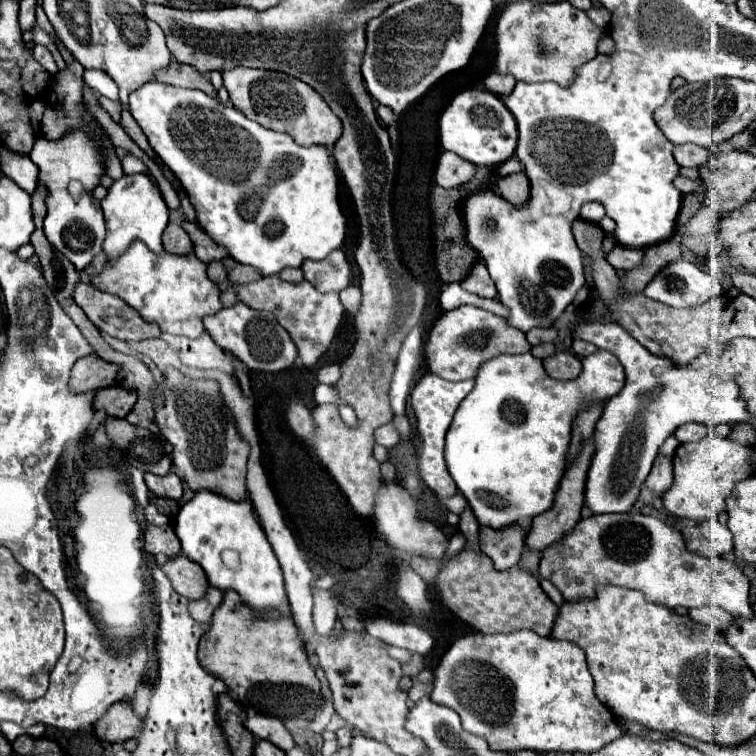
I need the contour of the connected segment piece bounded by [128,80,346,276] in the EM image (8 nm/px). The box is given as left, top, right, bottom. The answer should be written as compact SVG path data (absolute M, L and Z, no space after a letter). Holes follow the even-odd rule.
M146 82L142 84L140 88L136 88L132 94L130 94L130 100L128 100L128 110L130 114L134 116L134 120L138 122L138 126L142 128L142 132L146 134L152 150L162 158L162 162L176 174L176 178L180 180L180 184L184 186L188 198L190 198L190 204L194 206L196 210L196 222L198 226L222 248L226 248L228 256L234 258L236 262L240 264L246 264L246 266L254 266L262 276L274 276L274 274L280 274L284 268L300 268L302 262L306 258L310 260L324 260L332 250L336 250L342 240L344 240L344 234L346 234L346 218L340 210L340 204L338 204L338 178L336 178L336 168L334 164L330 162L328 158L328 152L326 148L322 146L310 146L310 148L304 148L304 146L298 146L288 134L282 134L282 132L274 132L274 130L268 130L264 126L260 126L258 122L254 120L248 120L242 112L238 112L236 108L228 108L220 102L216 102L214 98L210 98L208 94L200 92L200 90L190 90L190 88L180 88L180 86L170 86L170 84L162 84L162 82ZM240 170L250 170L246 176L240 176L242 172Z

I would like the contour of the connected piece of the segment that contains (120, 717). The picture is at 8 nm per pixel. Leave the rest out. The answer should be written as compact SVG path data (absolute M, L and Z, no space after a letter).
M118 702L116 706L110 706L108 712L94 724L94 732L100 740L106 742L124 742L134 738L140 732L142 720L134 714L132 724L132 708L128 702Z

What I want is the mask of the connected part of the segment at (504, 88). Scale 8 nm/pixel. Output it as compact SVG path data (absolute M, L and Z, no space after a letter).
M492 72L484 80L484 88L492 94L498 94L500 98L506 98L508 94L512 94L514 86L516 86L516 80L512 76L502 76L502 74L496 74L496 72Z

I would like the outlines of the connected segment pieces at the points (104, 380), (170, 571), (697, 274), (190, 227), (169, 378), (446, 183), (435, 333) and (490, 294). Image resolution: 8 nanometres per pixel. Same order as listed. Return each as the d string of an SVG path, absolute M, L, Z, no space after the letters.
M98 356L80 358L70 374L70 392L72 394L86 394L108 388L114 384L118 366L104 362Z
M184 554L168 558L166 564L162 564L160 568L170 578L174 590L186 598L192 600L202 598L204 592L208 590L208 580L204 570L196 562L188 560Z
M686 260L670 262L644 288L644 296L676 308L700 306L722 292L724 288L716 276Z
M184 220L184 222L182 222L182 228L188 232L188 236L190 236L192 244L194 244L194 254L196 254L196 258L198 258L200 262L210 264L210 262L214 262L214 260L226 258L224 250L220 250L194 222Z
M170 370L164 378L160 378L158 388L164 400L156 400L156 422L160 426L162 436L174 446L172 450L172 466L182 472L182 480L194 490L208 490L220 494L228 500L242 502L244 494L244 478L246 478L246 460L248 460L248 444L238 436L234 418L228 408L224 408L224 400L220 398L216 382L210 380L190 380L176 370Z
M444 152L438 160L436 168L436 184L442 188L456 188L468 182L476 172L476 166L464 162L460 156L452 152Z
M460 306L440 316L426 340L426 362L430 372L444 380L470 380L476 376L482 362L500 356L500 354L524 354L530 352L526 336L508 326L504 318L480 310L476 306Z
M476 262L476 266L470 270L470 274L460 282L460 286L466 292L472 292L482 298L496 298L496 286L486 270L484 262Z

